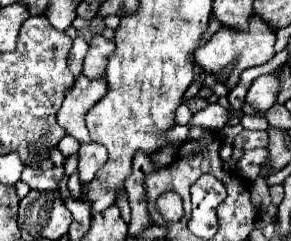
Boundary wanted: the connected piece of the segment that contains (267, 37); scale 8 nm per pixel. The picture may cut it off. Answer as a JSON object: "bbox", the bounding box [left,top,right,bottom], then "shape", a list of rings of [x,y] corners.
{"bbox":[193,16,275,88],"shape":[[[251,16],[249,20],[249,30],[235,30],[235,28],[227,28],[221,26],[219,32],[213,36],[213,40],[203,47],[198,48],[193,56],[194,61],[199,64],[206,71],[206,73],[213,74],[215,68],[225,68],[225,64],[235,62],[233,72],[229,74],[229,80],[225,80],[227,88],[235,88],[239,84],[239,74],[247,68],[253,66],[261,66],[265,62],[269,62],[275,56],[275,30],[261,18],[261,16]]]}

